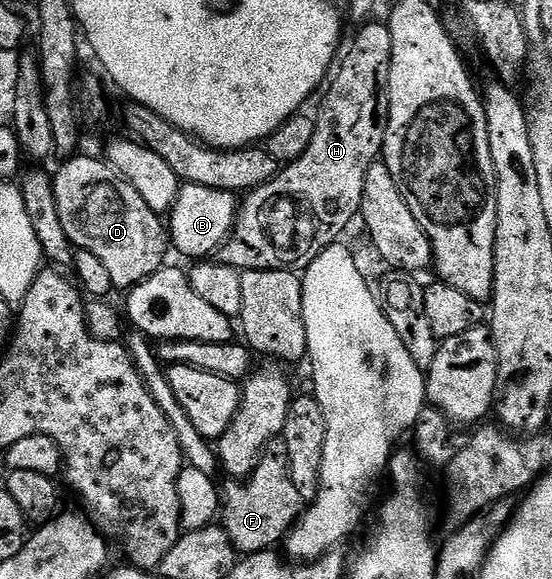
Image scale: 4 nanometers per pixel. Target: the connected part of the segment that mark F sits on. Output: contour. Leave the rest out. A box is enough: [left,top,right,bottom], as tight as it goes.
[223,440,303,556]

